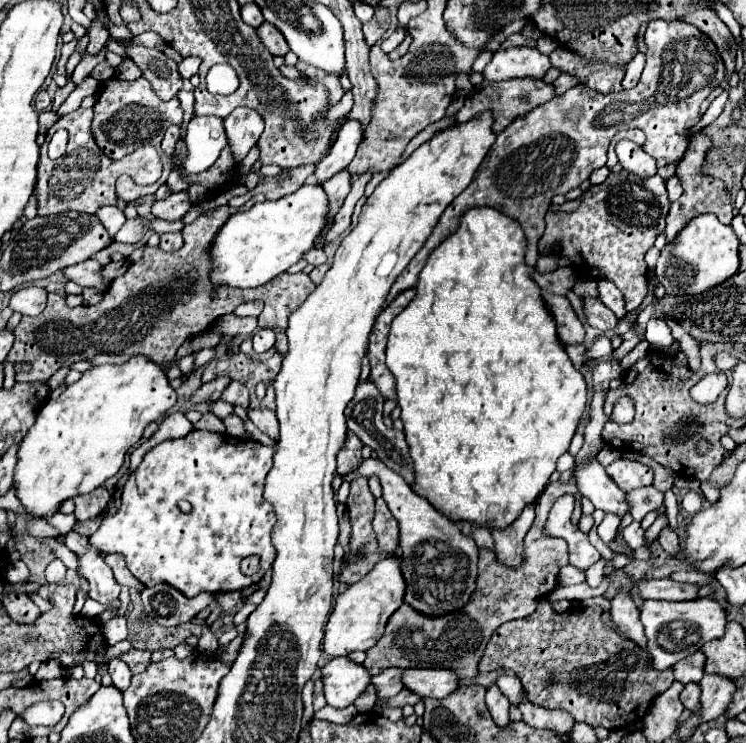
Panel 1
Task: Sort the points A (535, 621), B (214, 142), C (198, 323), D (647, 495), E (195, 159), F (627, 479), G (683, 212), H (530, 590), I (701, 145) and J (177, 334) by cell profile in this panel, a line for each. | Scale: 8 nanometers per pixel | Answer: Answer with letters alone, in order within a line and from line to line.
A
B E
C J
D
F
G I
H

